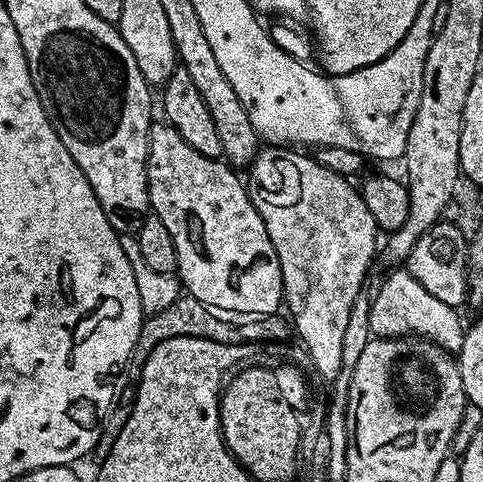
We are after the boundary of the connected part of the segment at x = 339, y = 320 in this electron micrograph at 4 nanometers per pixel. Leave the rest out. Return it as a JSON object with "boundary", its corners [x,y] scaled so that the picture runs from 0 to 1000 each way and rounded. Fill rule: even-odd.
{"boundary":[[[547,301],[530,315],[528,330],[522,332],[511,349],[509,386],[513,405],[522,411],[526,434],[534,434],[534,442],[542,450],[542,459],[551,467],[551,483],[559,483],[559,500],[567,508],[567,517],[576,525],[576,541],[584,558],[584,583],[588,585],[588,616],[586,627],[592,631],[594,651],[600,656],[602,676],[621,693],[621,703],[629,710],[629,720],[638,728],[646,728],[646,761],[663,778],[694,780],[698,763],[704,763],[708,753],[708,699],[716,685],[716,670],[723,664],[727,635],[733,633],[735,616],[745,610],[754,595],[754,577],[762,571],[762,552],[768,550],[770,537],[783,529],[783,500],[778,504],[778,488],[783,490],[783,473],[774,450],[768,448],[766,436],[758,429],[747,398],[727,388],[723,373],[710,363],[687,357],[679,349],[671,349],[648,328],[644,320],[623,317],[613,309],[598,309],[588,301]]]}

